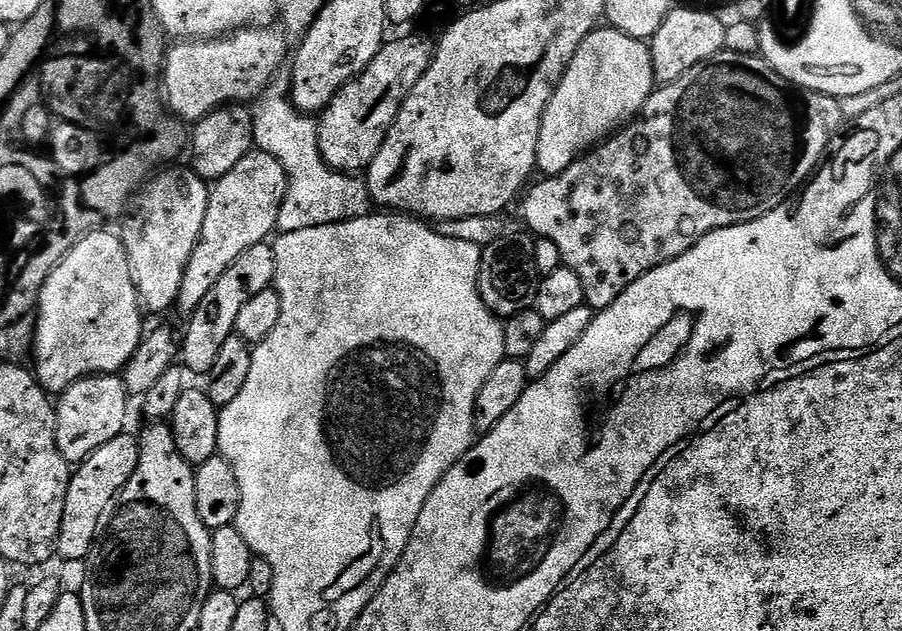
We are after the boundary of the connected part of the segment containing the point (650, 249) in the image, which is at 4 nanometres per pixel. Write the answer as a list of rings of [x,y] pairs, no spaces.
[[[725,51],[714,60],[707,60],[686,70],[682,78],[669,84],[659,85],[631,124],[624,125],[619,132],[609,136],[599,146],[585,152],[579,160],[575,160],[566,170],[562,170],[562,174],[541,179],[541,184],[533,183],[523,193],[524,220],[529,228],[527,231],[533,237],[549,240],[554,242],[554,246],[558,246],[563,267],[578,274],[582,282],[584,303],[589,308],[593,310],[608,308],[616,301],[618,294],[622,294],[622,290],[626,290],[638,278],[645,276],[650,269],[686,254],[706,234],[730,226],[749,224],[751,220],[762,218],[779,204],[785,203],[791,197],[788,195],[792,191],[795,193],[817,171],[818,165],[829,151],[828,143],[831,142],[832,135],[845,123],[840,100],[835,96],[827,96],[809,88],[802,88],[798,84],[791,84],[789,80],[775,72],[771,63],[765,57],[763,60],[762,57],[763,55],[760,54],[747,56]]]

